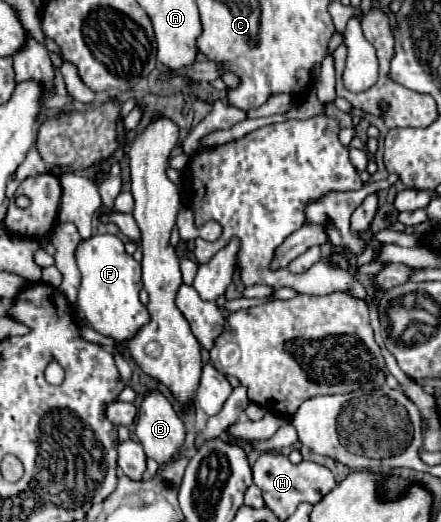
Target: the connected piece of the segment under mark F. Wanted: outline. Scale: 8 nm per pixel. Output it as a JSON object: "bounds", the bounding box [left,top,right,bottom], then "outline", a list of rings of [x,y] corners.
{"bounds":[76,233,150,361],"outline":[[[110,233],[94,235],[88,241],[82,241],[76,249],[76,261],[78,269],[82,273],[82,283],[78,291],[78,305],[86,317],[86,321],[92,325],[94,331],[98,331],[104,337],[110,337],[114,341],[114,349],[128,361],[132,361],[132,355],[128,355],[128,339],[140,331],[150,319],[146,307],[140,303],[138,293],[142,289],[140,279],[140,263],[124,251],[124,243]]]}

